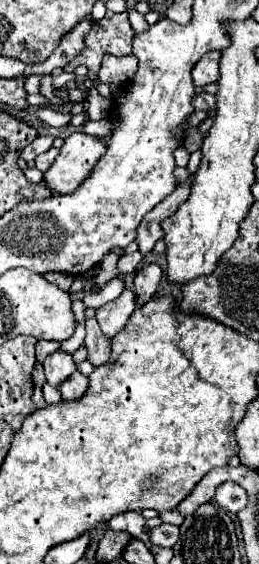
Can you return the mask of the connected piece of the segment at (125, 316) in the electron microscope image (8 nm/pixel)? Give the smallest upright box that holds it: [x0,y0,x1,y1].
[95,290,135,338]

